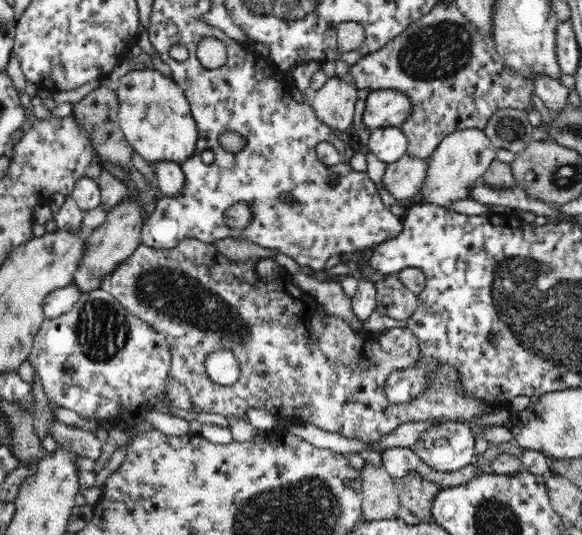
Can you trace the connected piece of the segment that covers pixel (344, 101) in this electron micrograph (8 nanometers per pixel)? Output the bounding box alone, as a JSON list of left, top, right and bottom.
[312,76,357,131]

